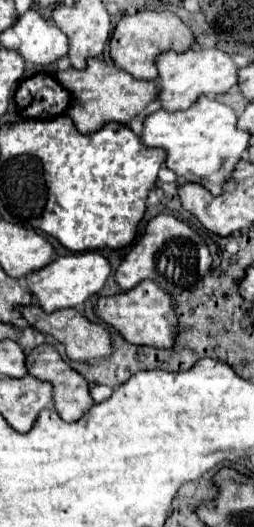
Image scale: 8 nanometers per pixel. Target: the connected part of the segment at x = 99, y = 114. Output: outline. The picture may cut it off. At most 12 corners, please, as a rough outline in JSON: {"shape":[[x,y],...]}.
{"shape":[[90,59],[58,71],[80,133],[130,123],[160,95],[156,81]]}

